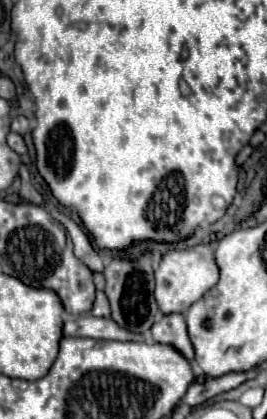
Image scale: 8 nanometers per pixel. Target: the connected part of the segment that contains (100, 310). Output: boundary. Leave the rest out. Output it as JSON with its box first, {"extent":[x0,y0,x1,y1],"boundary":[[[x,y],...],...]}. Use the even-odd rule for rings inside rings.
{"extent":[91,291,111,317],"boundary":[[[97,291],[91,313],[93,313],[95,317],[109,317],[109,315],[111,315],[111,311],[109,311],[109,301],[107,301],[107,295],[105,295],[103,291]]]}

